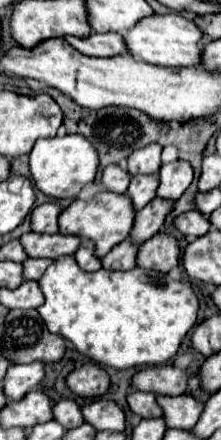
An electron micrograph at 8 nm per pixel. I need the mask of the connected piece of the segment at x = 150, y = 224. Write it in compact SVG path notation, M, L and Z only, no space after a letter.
M153 198L153 202L149 202L143 210L137 212L131 238L137 244L143 244L151 236L155 236L163 228L165 218L173 210L173 204L175 202L169 202L169 200L163 200L163 198Z

